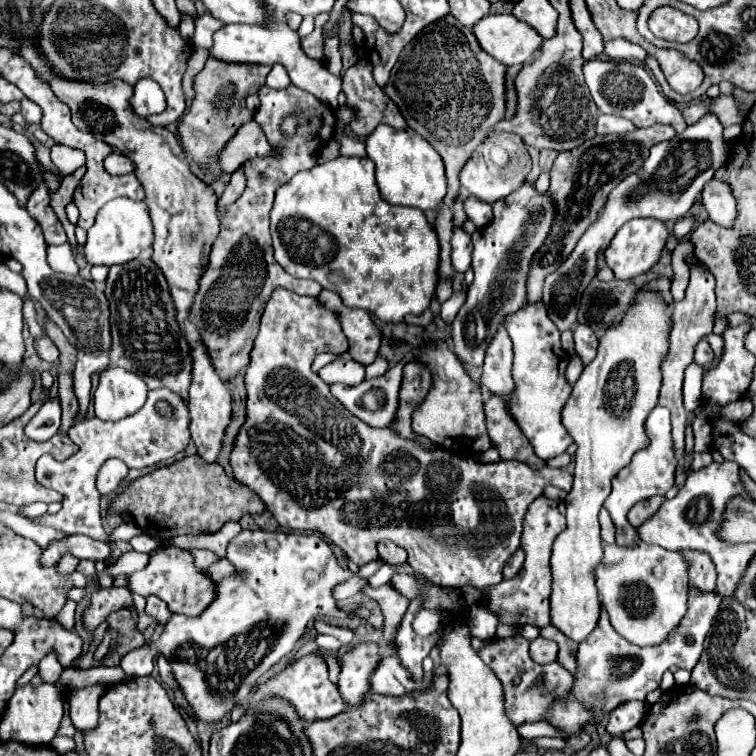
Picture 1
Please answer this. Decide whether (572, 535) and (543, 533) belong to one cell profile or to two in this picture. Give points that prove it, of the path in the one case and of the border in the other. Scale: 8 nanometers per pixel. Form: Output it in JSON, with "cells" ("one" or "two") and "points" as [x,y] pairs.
{"cells":"two","points":[[550,614],[549,598],[551,595],[552,574],[549,560],[551,560],[552,547],[556,537],[567,527],[564,502]]}

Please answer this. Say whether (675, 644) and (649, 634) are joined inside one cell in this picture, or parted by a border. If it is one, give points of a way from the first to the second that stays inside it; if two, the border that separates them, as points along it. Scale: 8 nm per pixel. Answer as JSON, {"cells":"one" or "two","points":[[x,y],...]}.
{"cells":"two","points":[[622,636],[638,647],[658,646],[664,643],[670,636],[670,633],[678,627],[684,618]]}

